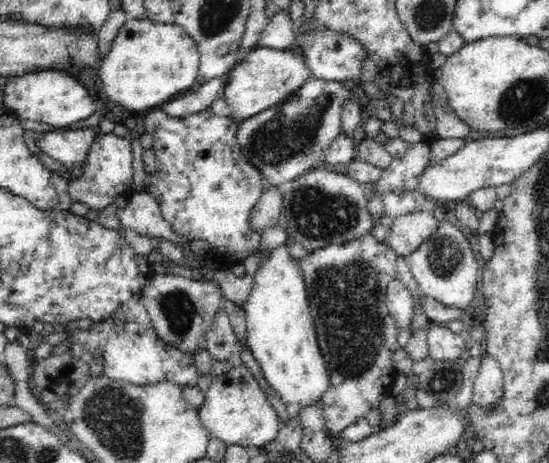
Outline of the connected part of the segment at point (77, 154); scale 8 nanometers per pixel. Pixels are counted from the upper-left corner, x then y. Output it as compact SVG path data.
M91 127L51 129L47 132L33 132L32 135L44 154L70 170L84 164L91 144L98 136L98 130Z

